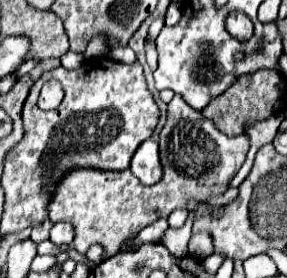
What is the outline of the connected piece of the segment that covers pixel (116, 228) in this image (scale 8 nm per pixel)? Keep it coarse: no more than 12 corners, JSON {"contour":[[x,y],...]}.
{"contour":[[173,96],[159,136],[163,178],[73,168],[49,220],[69,220],[59,252],[105,258],[127,238],[209,196],[245,162],[225,136]]}

